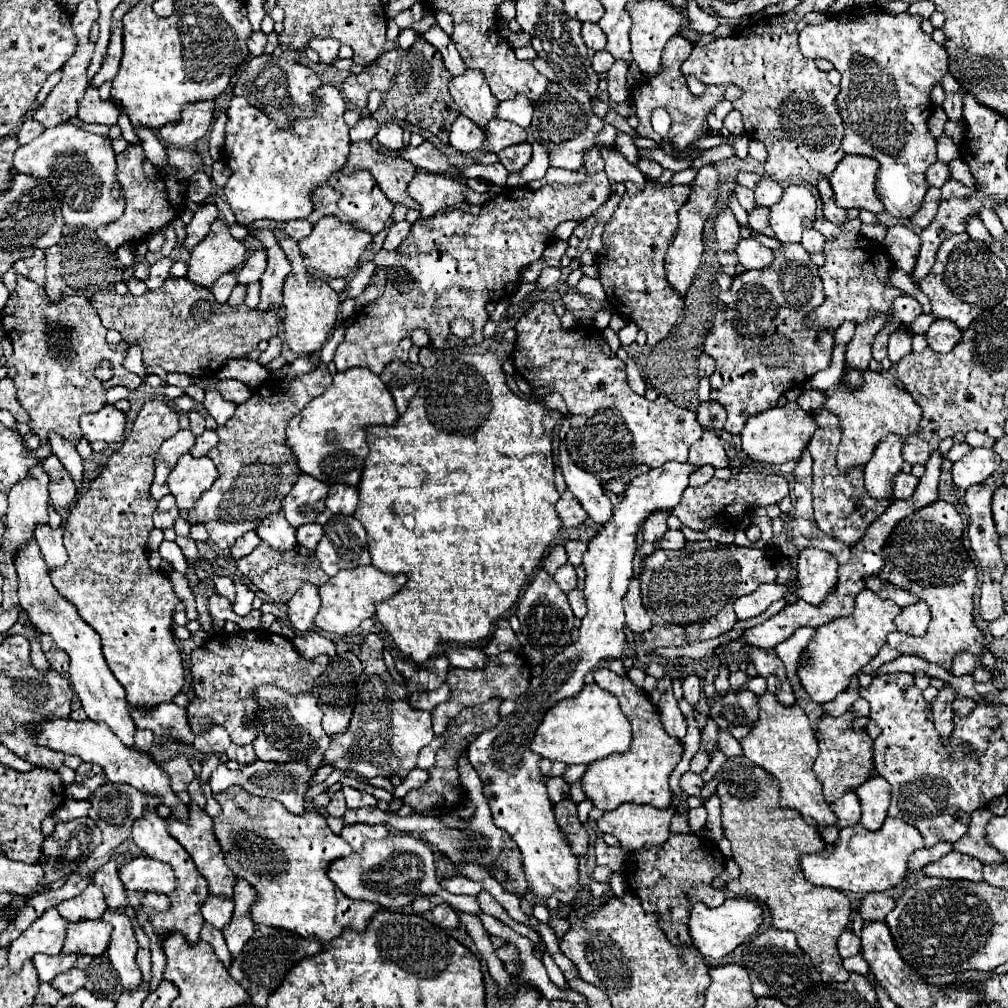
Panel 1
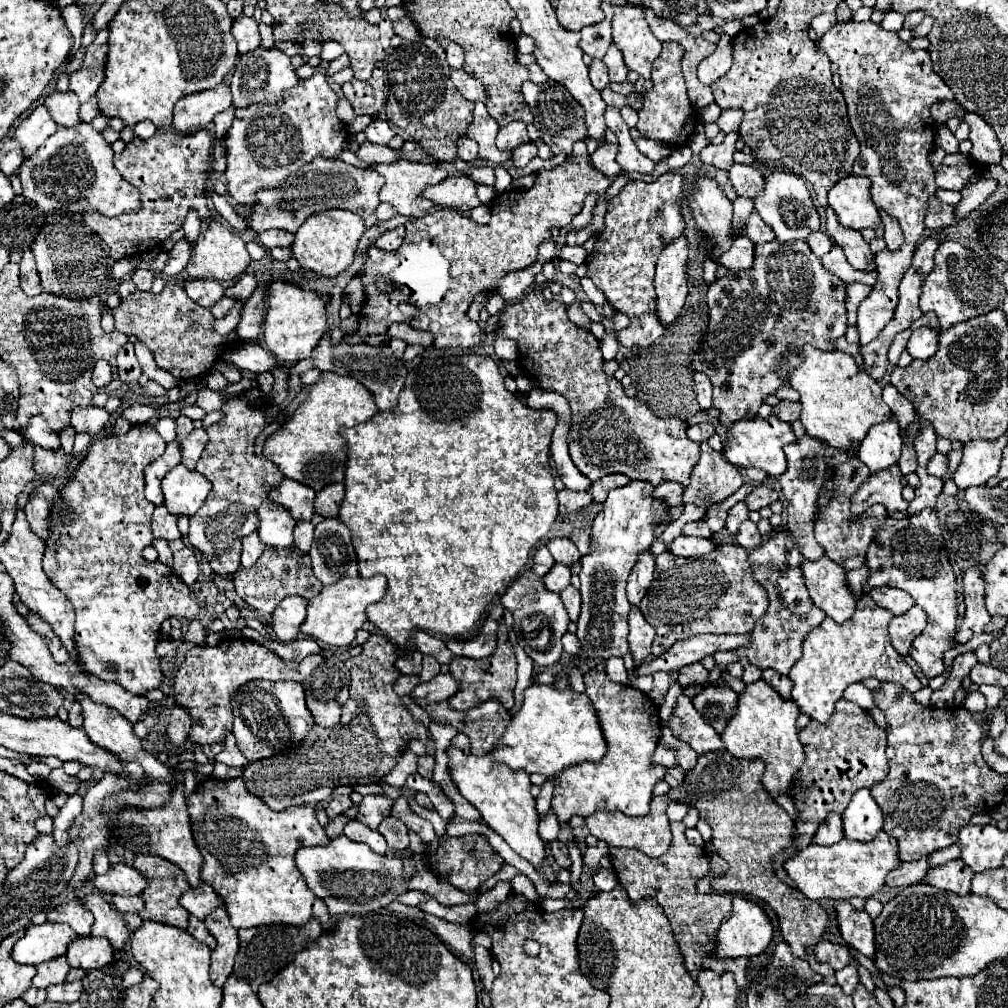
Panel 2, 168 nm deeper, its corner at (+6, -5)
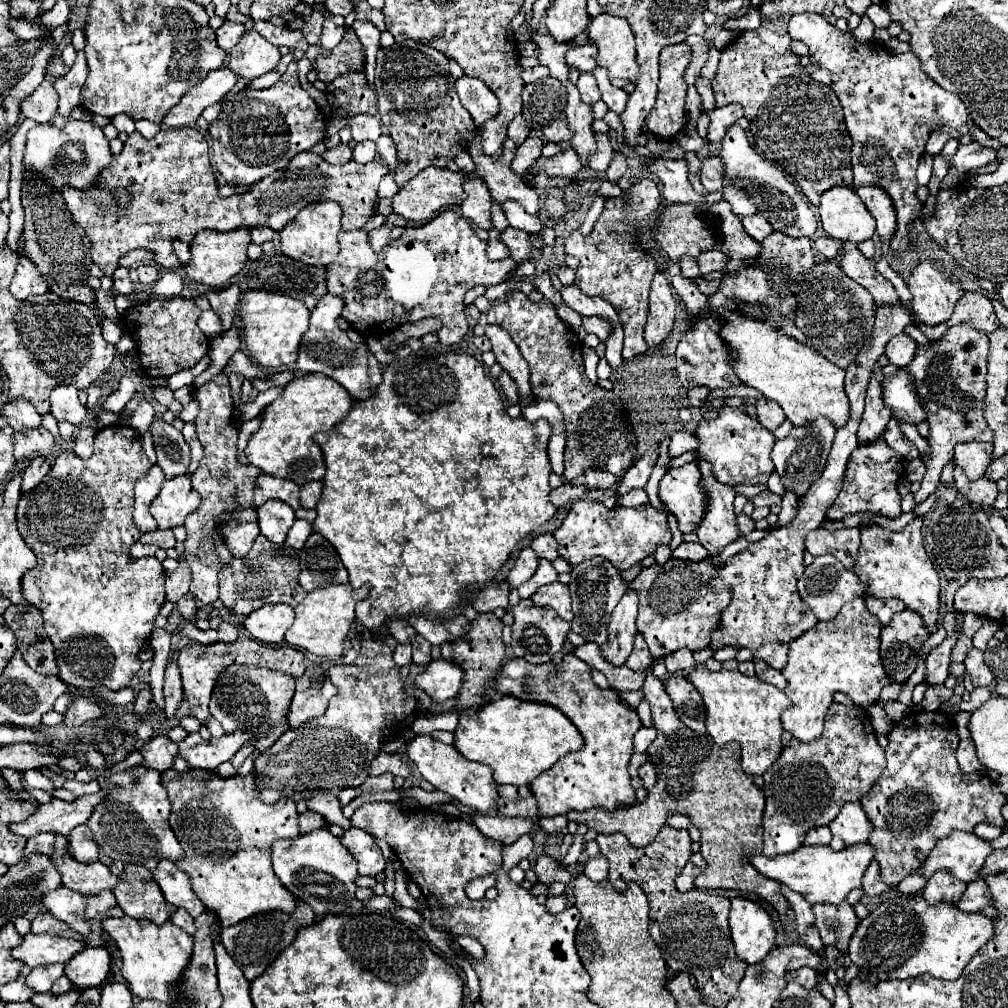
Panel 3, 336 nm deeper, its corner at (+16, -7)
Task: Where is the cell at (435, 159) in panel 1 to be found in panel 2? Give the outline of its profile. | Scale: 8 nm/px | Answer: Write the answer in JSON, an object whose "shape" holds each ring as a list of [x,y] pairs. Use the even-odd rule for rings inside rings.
{"shape":[[[366,140],[364,144],[360,144],[360,148],[356,150],[356,156],[368,164],[388,164],[394,162],[398,158],[402,158],[400,150],[392,150],[388,146],[378,146],[372,144],[370,140]]]}

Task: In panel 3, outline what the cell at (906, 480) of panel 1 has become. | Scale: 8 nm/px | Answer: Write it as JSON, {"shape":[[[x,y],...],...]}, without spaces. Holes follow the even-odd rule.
{"shape":[[[882,438],[876,440],[876,444],[856,448],[856,452],[852,452],[850,456],[840,496],[836,498],[834,506],[828,508],[826,516],[830,520],[842,520],[846,514],[872,512],[884,518],[898,518],[902,510],[900,510],[900,494],[896,490],[896,484],[902,478],[902,474],[904,474],[904,458],[896,454]]]}

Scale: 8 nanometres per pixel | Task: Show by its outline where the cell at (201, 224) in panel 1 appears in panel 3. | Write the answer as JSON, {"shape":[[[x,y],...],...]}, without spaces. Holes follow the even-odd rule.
{"shape":[[[140,264],[136,270],[138,270],[140,282],[144,286],[150,286],[150,284],[154,284],[160,278],[160,268],[158,266],[144,266],[144,264]]]}

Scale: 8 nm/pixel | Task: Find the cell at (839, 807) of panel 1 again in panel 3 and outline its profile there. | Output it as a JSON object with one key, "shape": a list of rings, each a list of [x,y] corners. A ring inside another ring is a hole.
{"shape":[[[828,826],[822,828],[812,828],[806,838],[804,838],[804,846],[818,846],[818,844],[830,844],[832,840],[832,832]]]}

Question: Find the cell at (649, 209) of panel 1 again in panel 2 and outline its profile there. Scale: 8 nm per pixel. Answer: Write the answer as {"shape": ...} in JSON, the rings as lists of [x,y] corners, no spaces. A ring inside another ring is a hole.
{"shape":[[[662,174],[654,182],[636,180],[626,184],[610,198],[604,230],[586,256],[586,276],[604,292],[614,310],[620,310],[630,318],[630,326],[618,334],[620,344],[626,348],[646,348],[664,332],[664,326],[656,316],[654,268],[662,248],[682,234],[682,200],[686,190],[686,180],[680,174]]]}

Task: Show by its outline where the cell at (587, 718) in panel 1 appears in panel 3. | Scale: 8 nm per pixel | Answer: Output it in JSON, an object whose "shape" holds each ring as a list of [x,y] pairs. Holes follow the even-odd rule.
{"shape":[[[504,696],[496,702],[492,700],[484,704],[480,712],[460,712],[454,736],[454,748],[462,756],[472,762],[490,766],[498,784],[514,786],[530,784],[562,756],[566,756],[568,752],[582,750],[584,746],[578,728],[558,708],[552,708],[552,704],[542,702],[526,702],[514,696]]]}

